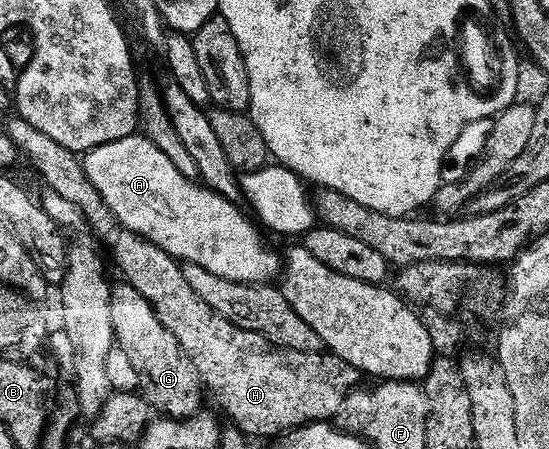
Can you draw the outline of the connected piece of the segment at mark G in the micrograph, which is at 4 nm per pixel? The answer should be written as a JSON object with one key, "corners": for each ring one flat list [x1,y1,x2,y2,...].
{"corners":[[128,285,121,286,115,286,110,292,114,341,116,347,123,350,125,356,132,361,133,368,136,369,139,377,141,394,159,416,181,420,193,418,203,410,202,402,208,399,207,388,202,382,196,365,192,365,192,361,188,357,188,353,184,353,180,341,176,337,172,337,172,333,162,324,160,317,156,317,152,305,148,301,144,301,144,297,140,297,140,293,136,293,136,289,132,289]]}

